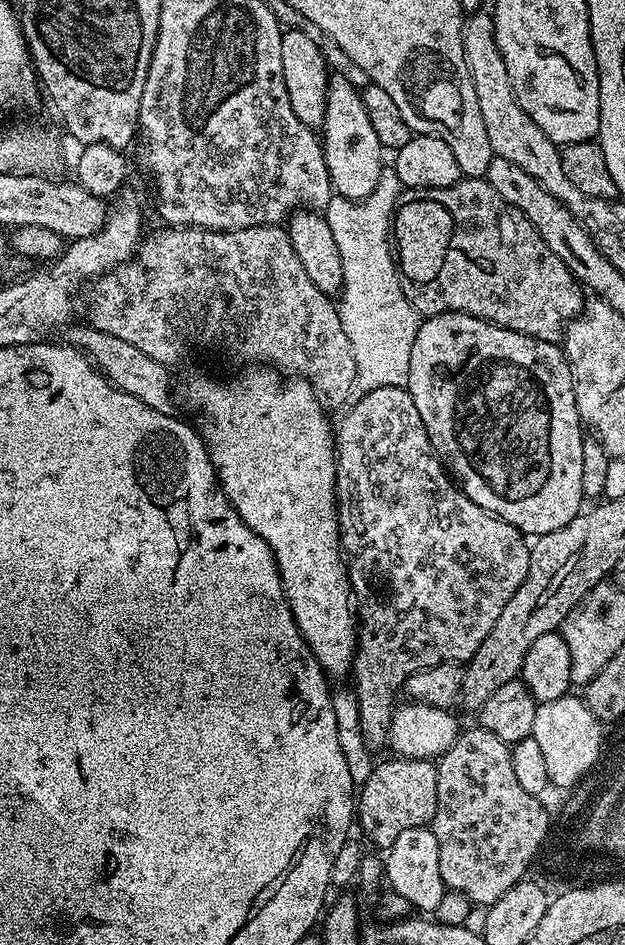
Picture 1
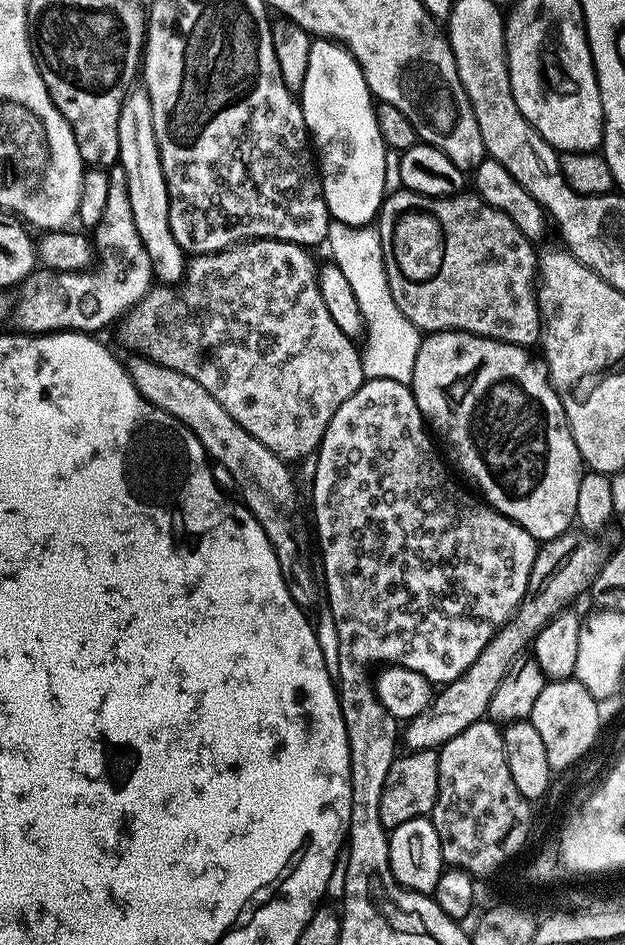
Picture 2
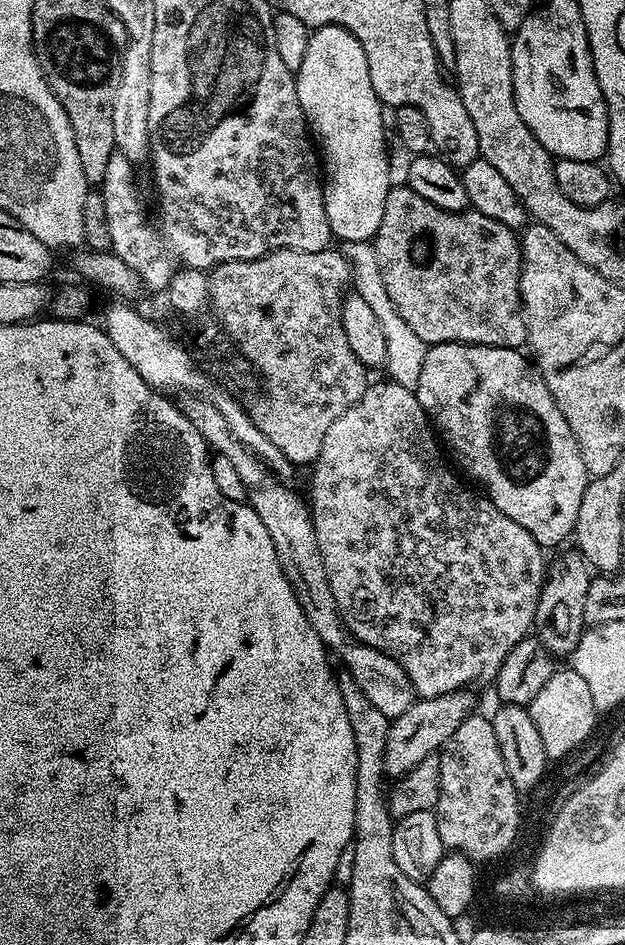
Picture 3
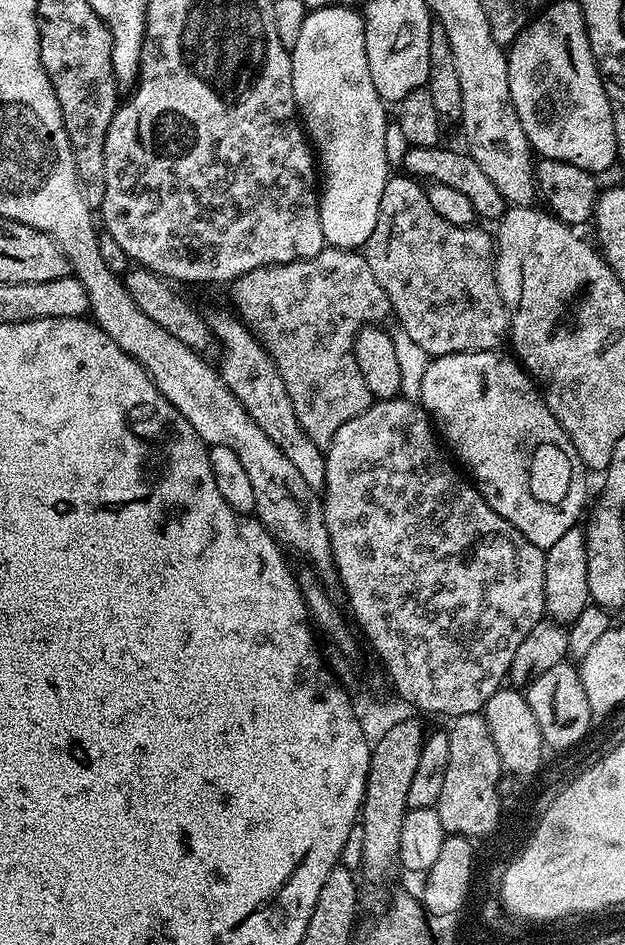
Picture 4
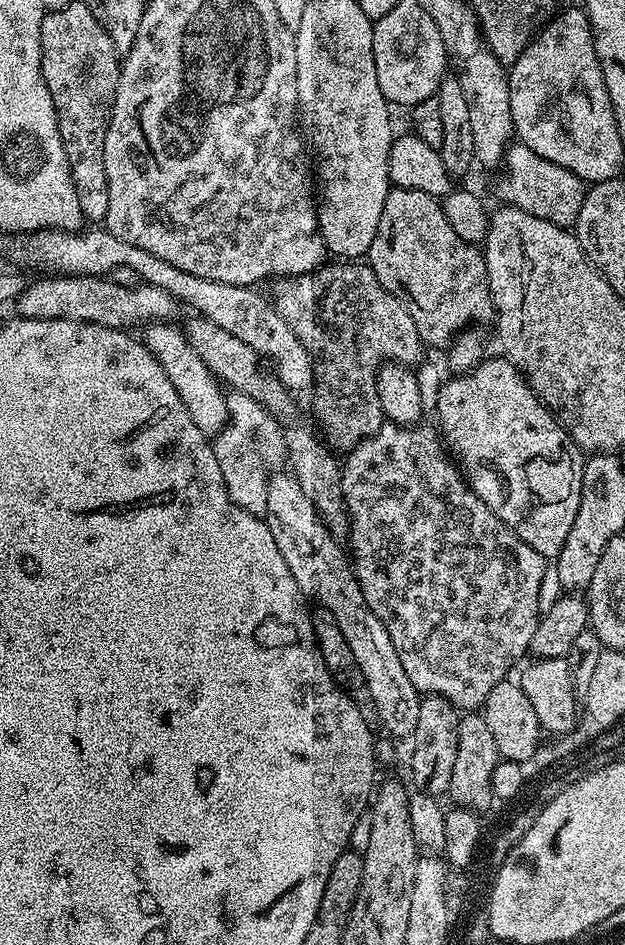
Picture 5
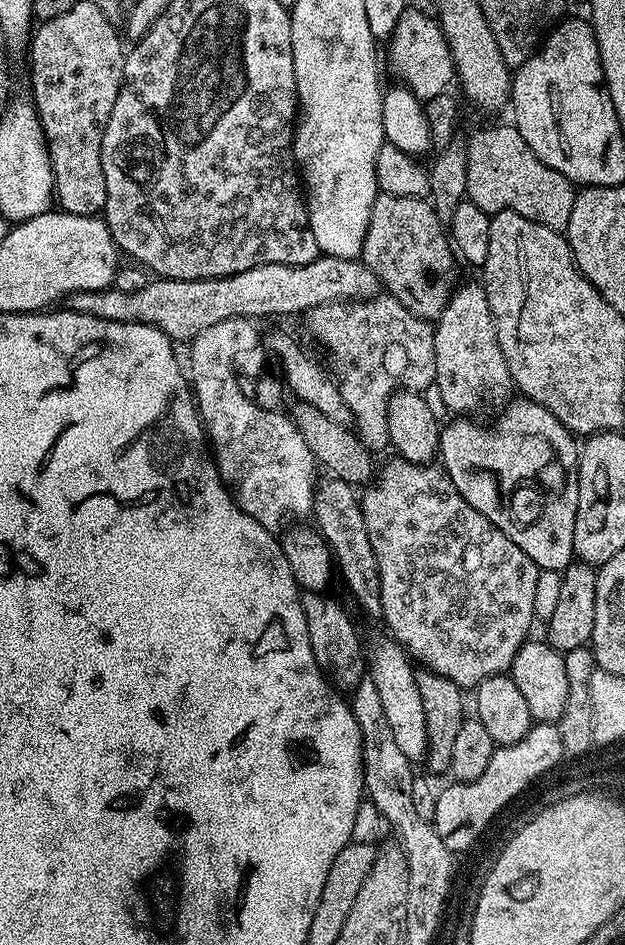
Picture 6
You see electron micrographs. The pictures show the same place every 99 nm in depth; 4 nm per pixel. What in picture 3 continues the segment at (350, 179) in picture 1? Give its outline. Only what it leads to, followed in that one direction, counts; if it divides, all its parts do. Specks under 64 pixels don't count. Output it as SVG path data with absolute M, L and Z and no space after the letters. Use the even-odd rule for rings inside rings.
M327 24L309 35L306 58L302 58L302 66L294 75L298 102L304 111L304 119L311 135L318 141L318 152L322 157L324 205L333 237L349 244L371 241L382 222L382 210L386 206L386 194L390 185L386 144L384 148L385 109L374 94L366 54L350 30L337 24Z

